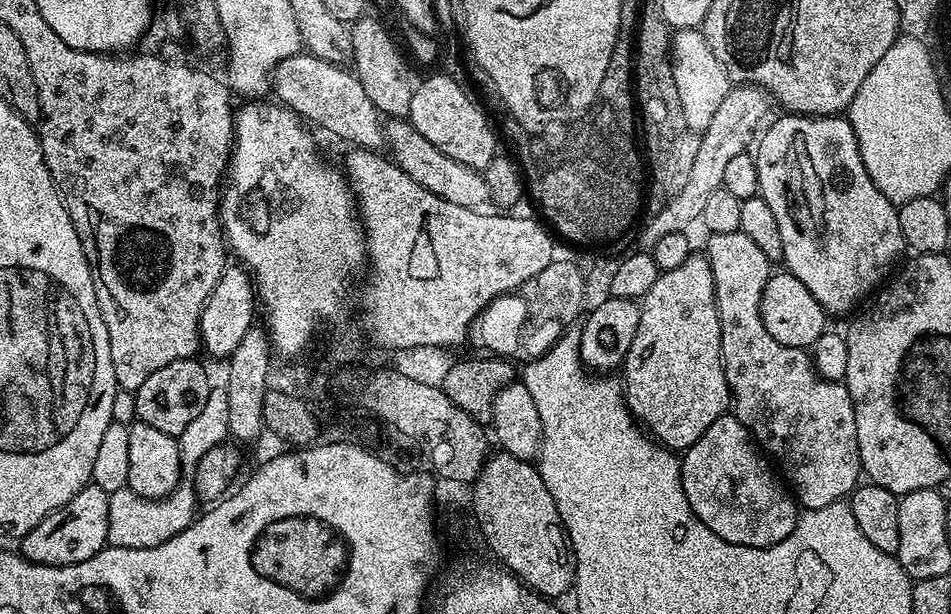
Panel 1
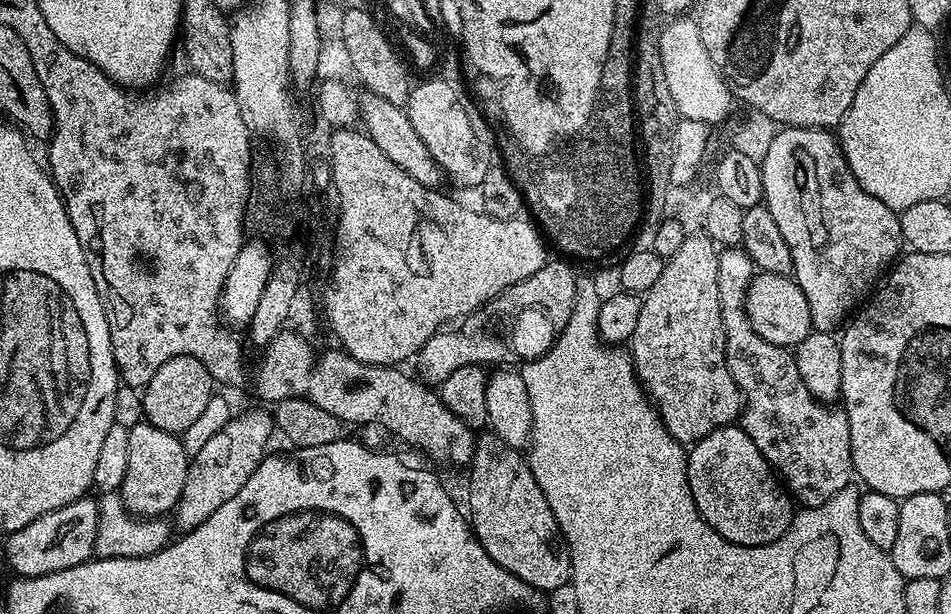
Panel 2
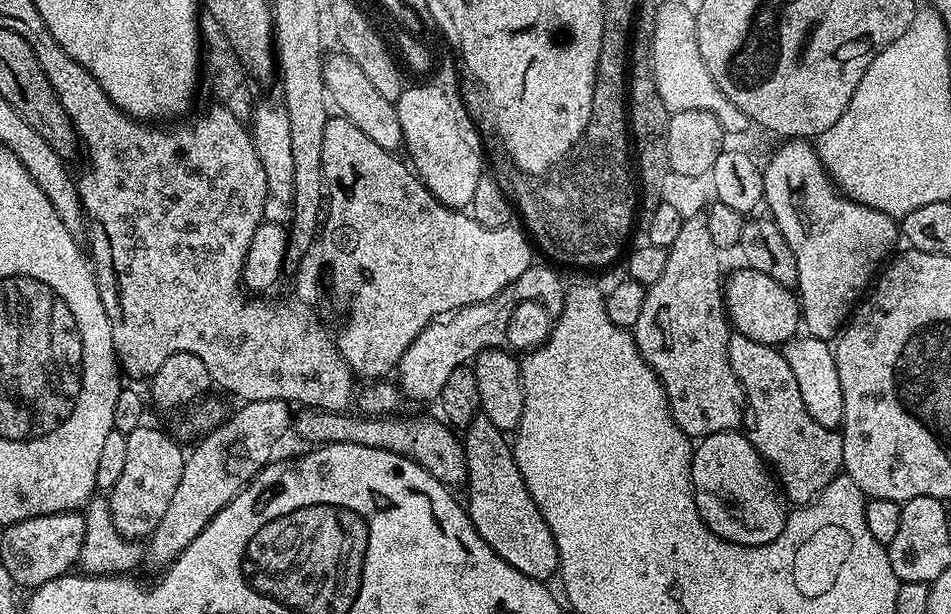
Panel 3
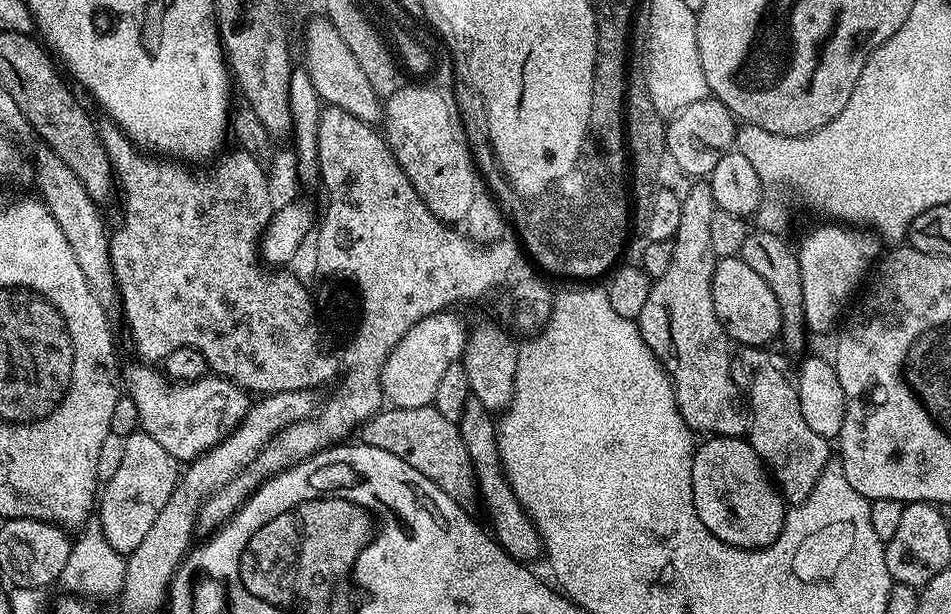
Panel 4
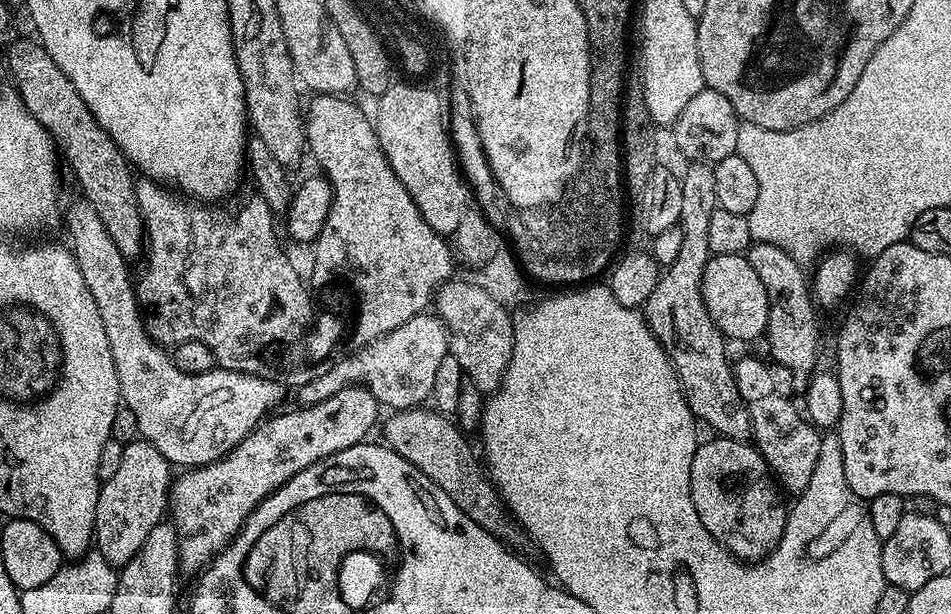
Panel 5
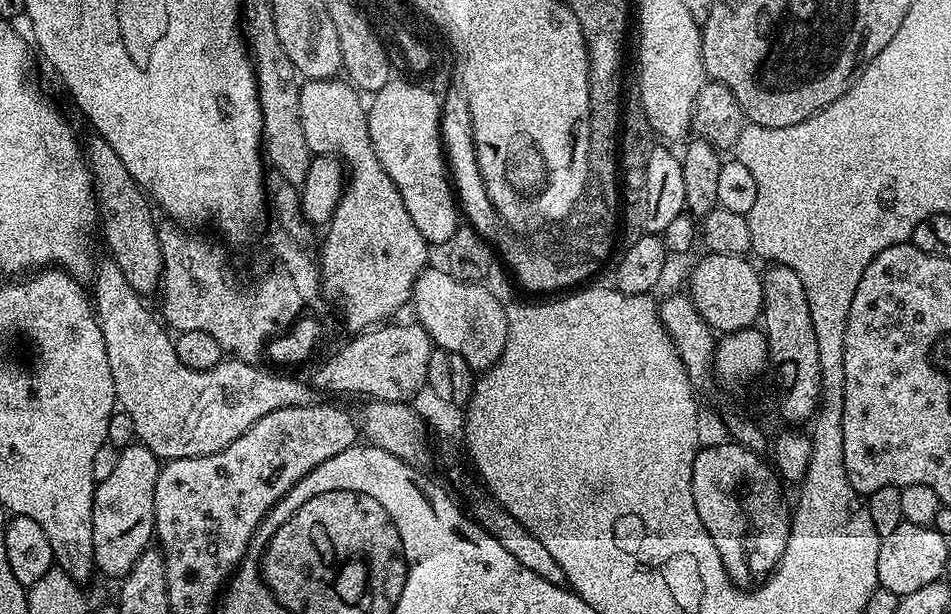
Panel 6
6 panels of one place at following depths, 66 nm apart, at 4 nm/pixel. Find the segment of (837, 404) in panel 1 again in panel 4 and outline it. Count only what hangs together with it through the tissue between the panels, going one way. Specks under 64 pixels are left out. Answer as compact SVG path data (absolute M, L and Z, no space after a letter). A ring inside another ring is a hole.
M744 348L744 364L752 371L752 381L746 384L746 404L750 409L750 419L748 421L748 430L746 439L751 444L752 449L758 454L758 458L763 460L764 467L770 473L771 479L780 490L781 496L789 505L801 504L806 502L806 498L814 490L818 478L822 478L825 468L829 467L828 446L830 440L814 430L810 430L802 416L802 409L799 406L799 394L797 385L784 377L784 372L780 368L772 365L772 360L767 356L767 351L760 348Z

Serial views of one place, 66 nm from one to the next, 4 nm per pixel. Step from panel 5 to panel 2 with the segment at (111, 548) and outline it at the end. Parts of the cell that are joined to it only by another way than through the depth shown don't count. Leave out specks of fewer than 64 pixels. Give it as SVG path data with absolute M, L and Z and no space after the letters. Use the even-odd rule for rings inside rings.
M141 422L128 429L130 434L130 459L126 462L126 478L122 478L119 494L133 516L164 518L180 501L182 486L186 486L186 474L190 453L177 433L158 430L158 426Z

